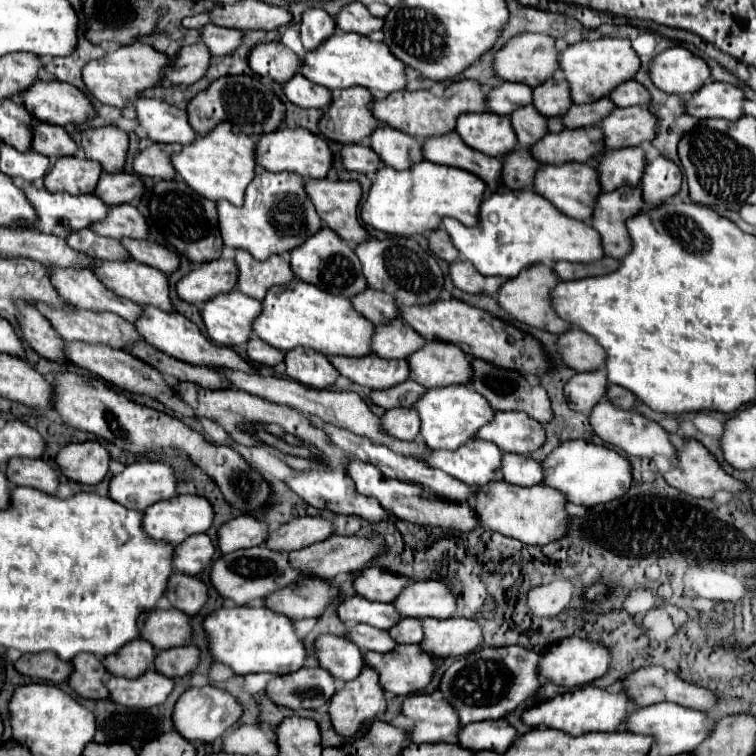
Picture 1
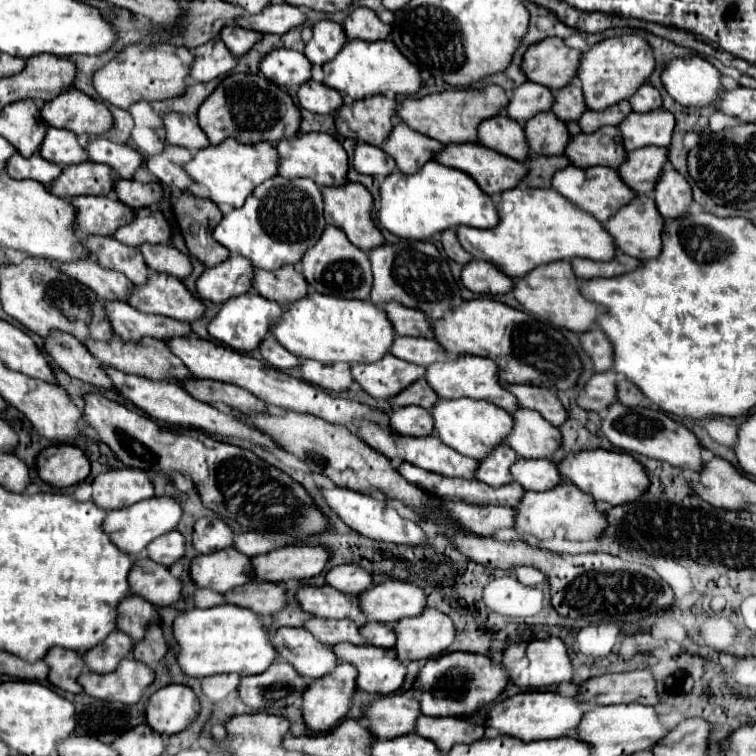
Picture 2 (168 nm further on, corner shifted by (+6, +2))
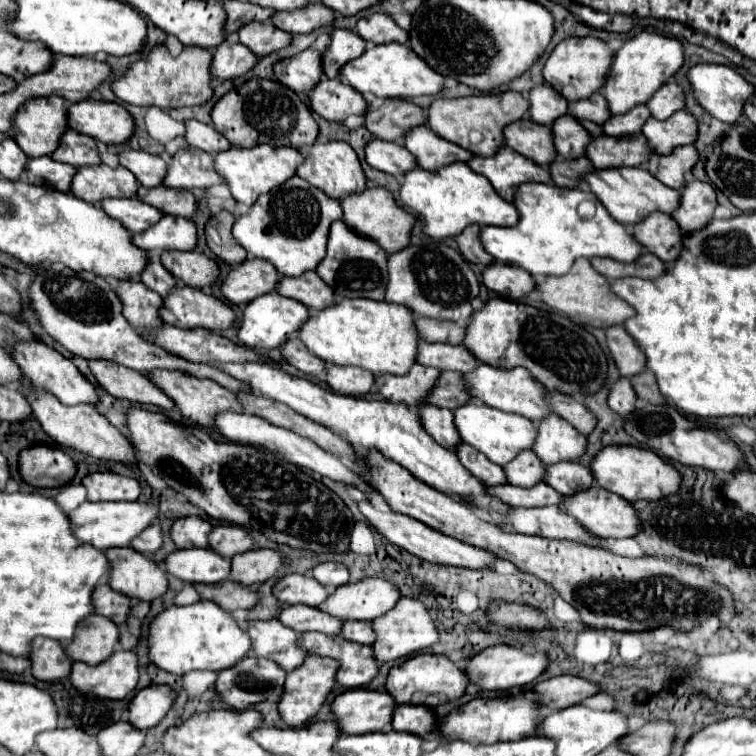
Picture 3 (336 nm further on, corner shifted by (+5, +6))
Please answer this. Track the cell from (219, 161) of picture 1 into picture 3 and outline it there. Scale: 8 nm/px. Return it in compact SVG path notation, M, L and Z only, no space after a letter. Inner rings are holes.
M257 145L251 149L231 147L229 151L215 155L215 167L219 175L225 179L225 183L229 185L231 195L247 207L251 207L251 203L255 203L259 195L275 187L281 187L283 181L291 179L299 163L303 163L303 155L299 155L299 151L293 147L271 147L271 145Z

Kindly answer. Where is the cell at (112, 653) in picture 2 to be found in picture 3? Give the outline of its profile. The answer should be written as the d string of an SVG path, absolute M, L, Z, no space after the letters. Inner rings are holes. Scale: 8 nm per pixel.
M89 615L79 623L75 639L65 645L67 657L73 661L83 661L87 665L97 665L105 661L119 641L119 629L111 619L103 615Z

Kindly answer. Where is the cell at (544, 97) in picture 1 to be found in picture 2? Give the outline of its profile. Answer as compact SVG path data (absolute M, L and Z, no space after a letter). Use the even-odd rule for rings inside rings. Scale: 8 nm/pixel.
M566 85L558 91L554 91L554 103L552 103L552 113L560 121L578 121L580 115L584 113L586 105L582 103L582 89L574 85Z

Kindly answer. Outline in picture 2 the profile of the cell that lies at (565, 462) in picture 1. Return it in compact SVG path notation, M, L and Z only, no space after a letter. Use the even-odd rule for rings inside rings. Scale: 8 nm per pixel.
M576 451L566 455L558 463L558 471L562 481L570 481L586 495L592 495L596 503L608 503L608 505L622 505L628 501L634 501L642 491L648 489L648 475L644 467L628 453L622 451Z

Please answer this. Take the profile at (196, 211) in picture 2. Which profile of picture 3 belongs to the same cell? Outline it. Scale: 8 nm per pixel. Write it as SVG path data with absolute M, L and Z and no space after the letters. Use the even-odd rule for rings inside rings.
M227 211L219 213L219 217L213 217L207 223L207 245L225 263L239 265L243 263L243 259L247 259L247 251L239 243L235 243L231 235L233 223L235 223L235 217Z

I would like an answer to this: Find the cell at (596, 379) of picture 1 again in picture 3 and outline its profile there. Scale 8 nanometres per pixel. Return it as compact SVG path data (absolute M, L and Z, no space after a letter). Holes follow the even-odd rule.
M621 377L621 379L613 385L607 403L609 403L609 407L611 407L615 413L627 417L627 415L635 409L635 401L637 401L637 395L635 395L629 379Z

